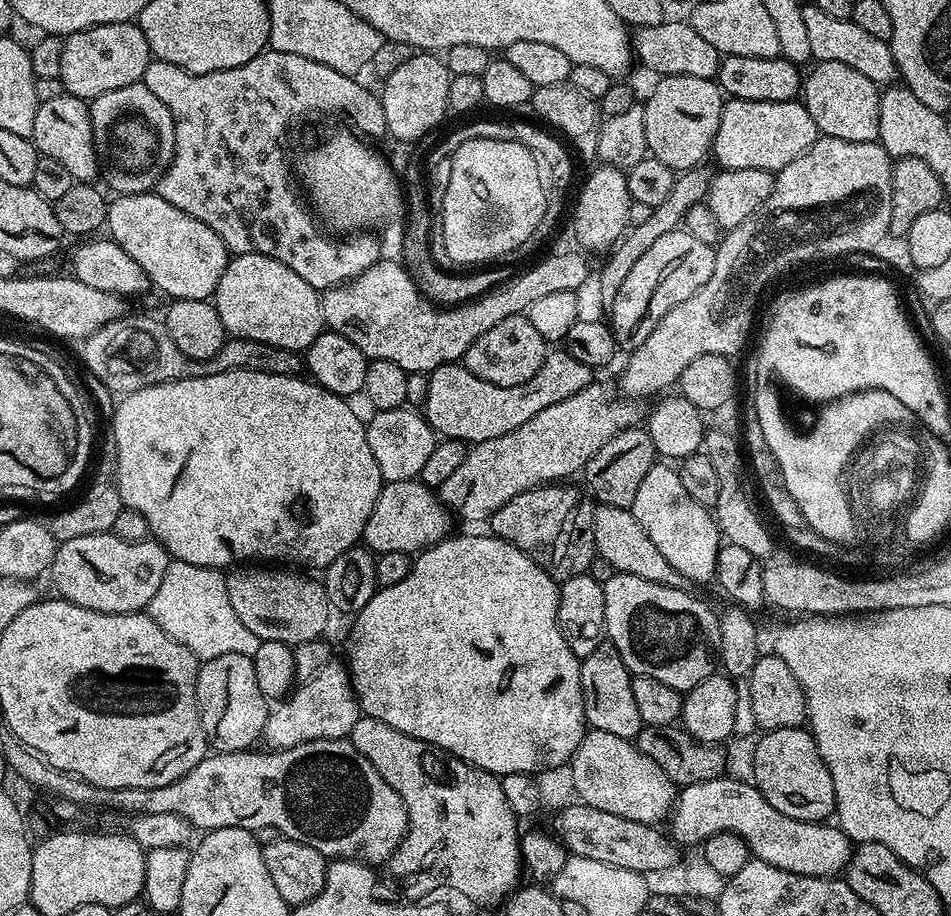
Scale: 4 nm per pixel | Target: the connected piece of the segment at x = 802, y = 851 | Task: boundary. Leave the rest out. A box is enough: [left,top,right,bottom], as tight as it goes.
[670,775,854,878]

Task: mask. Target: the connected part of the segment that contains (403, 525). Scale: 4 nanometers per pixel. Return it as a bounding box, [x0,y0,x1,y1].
[363,479,454,554]

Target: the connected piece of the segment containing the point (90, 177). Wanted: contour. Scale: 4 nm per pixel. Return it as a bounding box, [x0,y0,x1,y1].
[30,95,102,182]

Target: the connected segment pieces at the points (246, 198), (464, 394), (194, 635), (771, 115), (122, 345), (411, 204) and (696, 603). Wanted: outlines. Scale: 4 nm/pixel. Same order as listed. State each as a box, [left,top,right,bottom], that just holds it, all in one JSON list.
[[142,50,388,290],[422,351,594,445],[146,560,261,661],[711,99,818,173],[82,314,302,394],[400,160,510,306],[603,571,720,694]]

